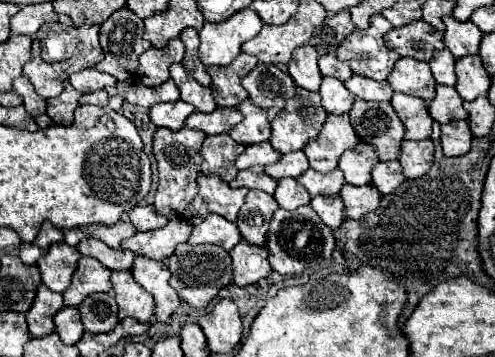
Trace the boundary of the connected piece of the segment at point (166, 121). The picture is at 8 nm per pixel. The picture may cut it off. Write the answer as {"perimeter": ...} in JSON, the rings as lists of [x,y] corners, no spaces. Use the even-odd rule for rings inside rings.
{"perimeter":[[[178,99],[176,103],[162,103],[162,105],[154,105],[150,109],[150,119],[158,125],[158,127],[168,127],[172,131],[178,131],[184,127],[186,117],[194,111],[192,105],[188,105],[186,101]]]}

